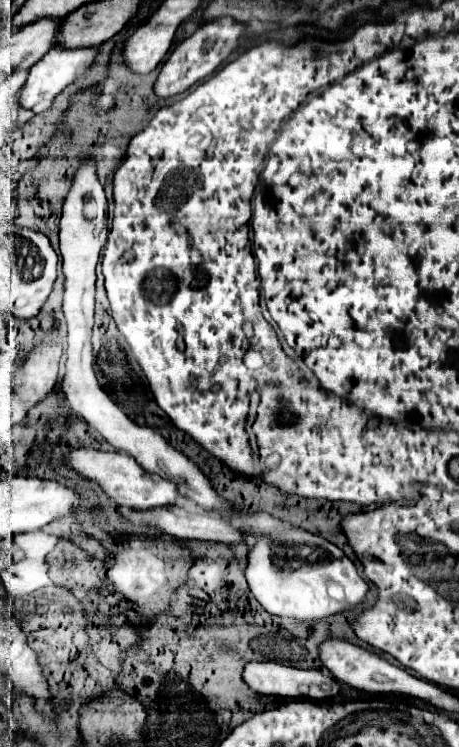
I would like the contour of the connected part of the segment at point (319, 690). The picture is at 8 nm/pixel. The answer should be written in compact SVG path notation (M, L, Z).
M249 662L243 672L245 682L263 696L285 696L285 698L309 698L317 702L331 700L343 692L343 684L333 676L325 676L321 670L301 670L275 662Z

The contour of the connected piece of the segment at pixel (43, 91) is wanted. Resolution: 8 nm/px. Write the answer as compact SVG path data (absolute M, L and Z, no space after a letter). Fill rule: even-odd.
M53 48L49 50L31 70L29 70L29 78L21 90L19 102L23 108L33 108L37 102L41 100L53 100L57 94L61 94L67 86L71 86L75 80L79 80L97 60L99 50L97 48L71 48L71 50L63 50L63 48Z

